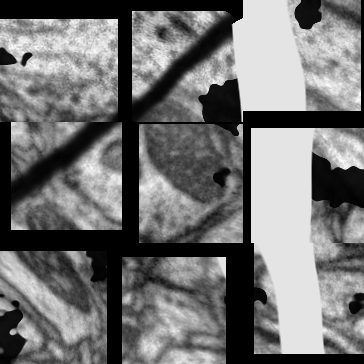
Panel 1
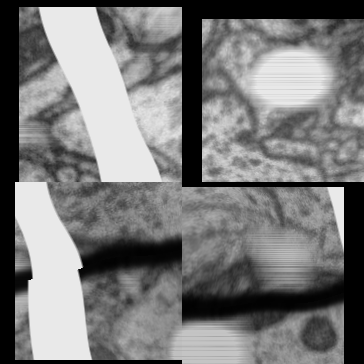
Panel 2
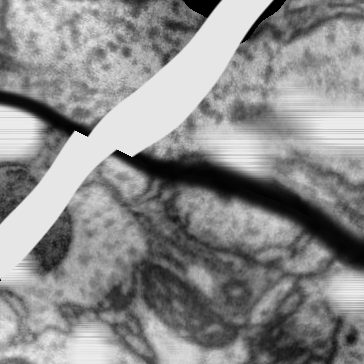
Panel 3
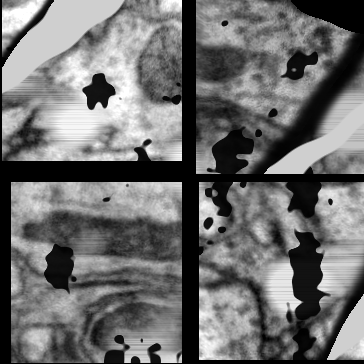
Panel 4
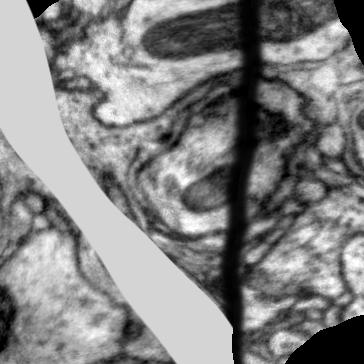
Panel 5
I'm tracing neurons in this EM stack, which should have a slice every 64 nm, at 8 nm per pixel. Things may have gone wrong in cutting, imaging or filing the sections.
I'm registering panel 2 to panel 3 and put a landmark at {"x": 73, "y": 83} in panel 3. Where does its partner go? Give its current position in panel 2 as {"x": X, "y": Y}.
{"x": 153, "y": 201}

